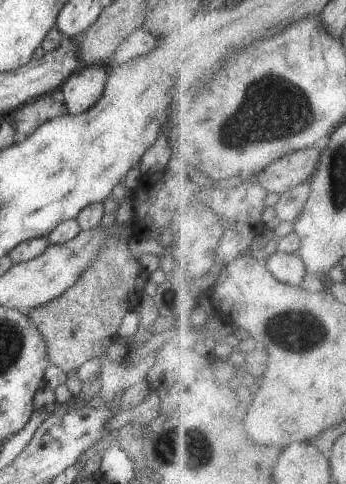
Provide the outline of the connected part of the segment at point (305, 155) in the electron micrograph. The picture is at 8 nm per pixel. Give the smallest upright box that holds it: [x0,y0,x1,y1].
[257,147,324,195]

